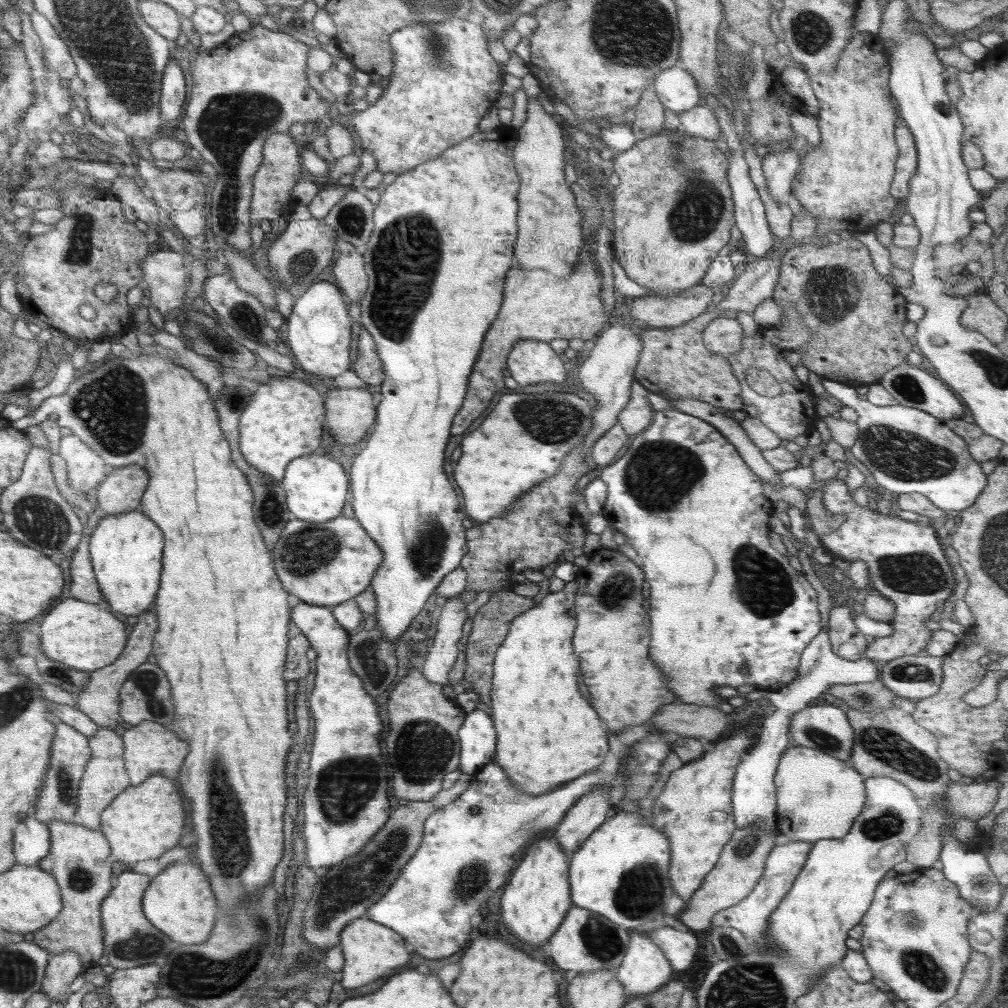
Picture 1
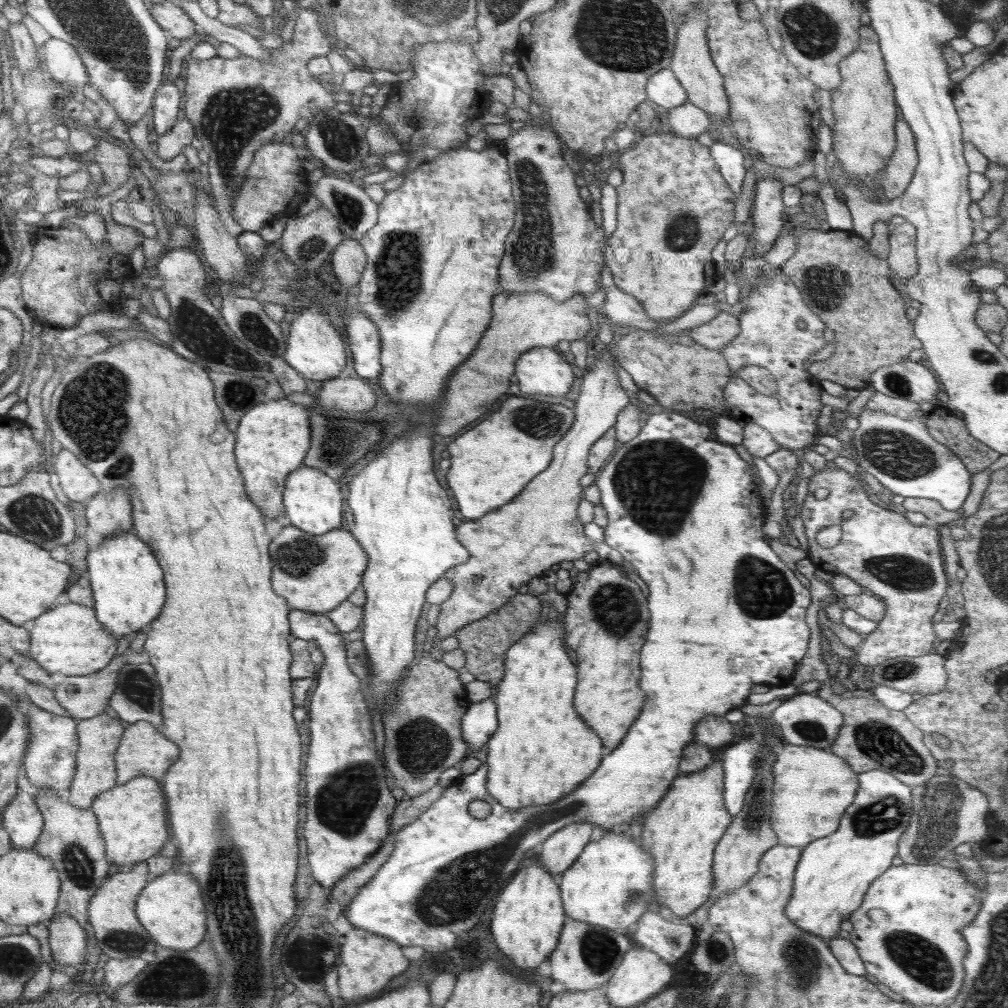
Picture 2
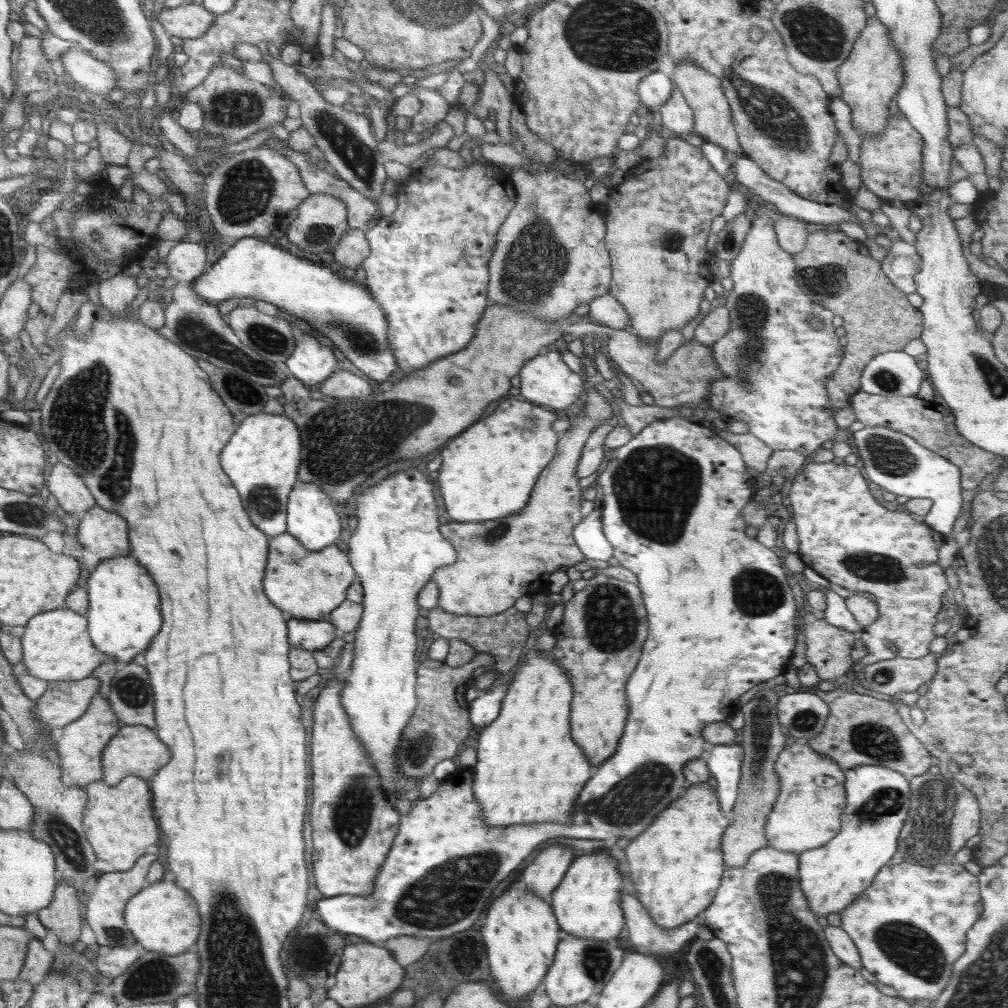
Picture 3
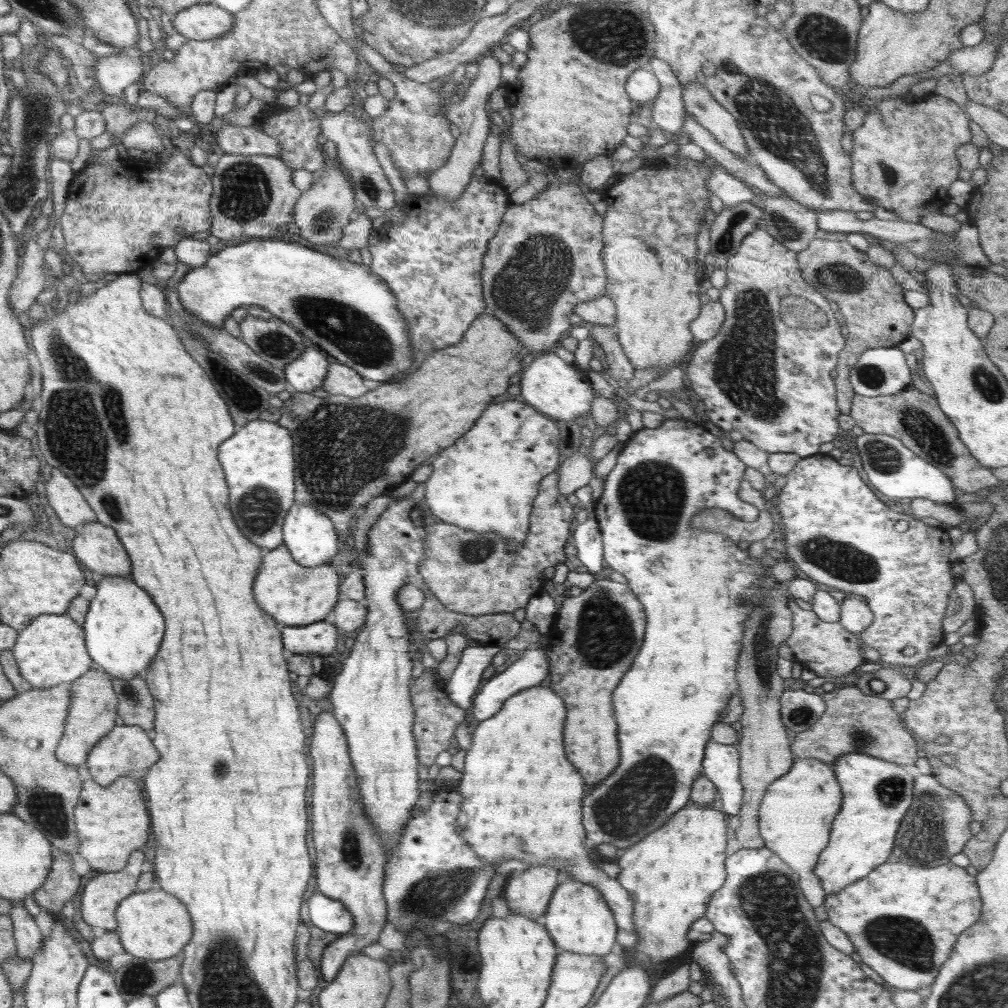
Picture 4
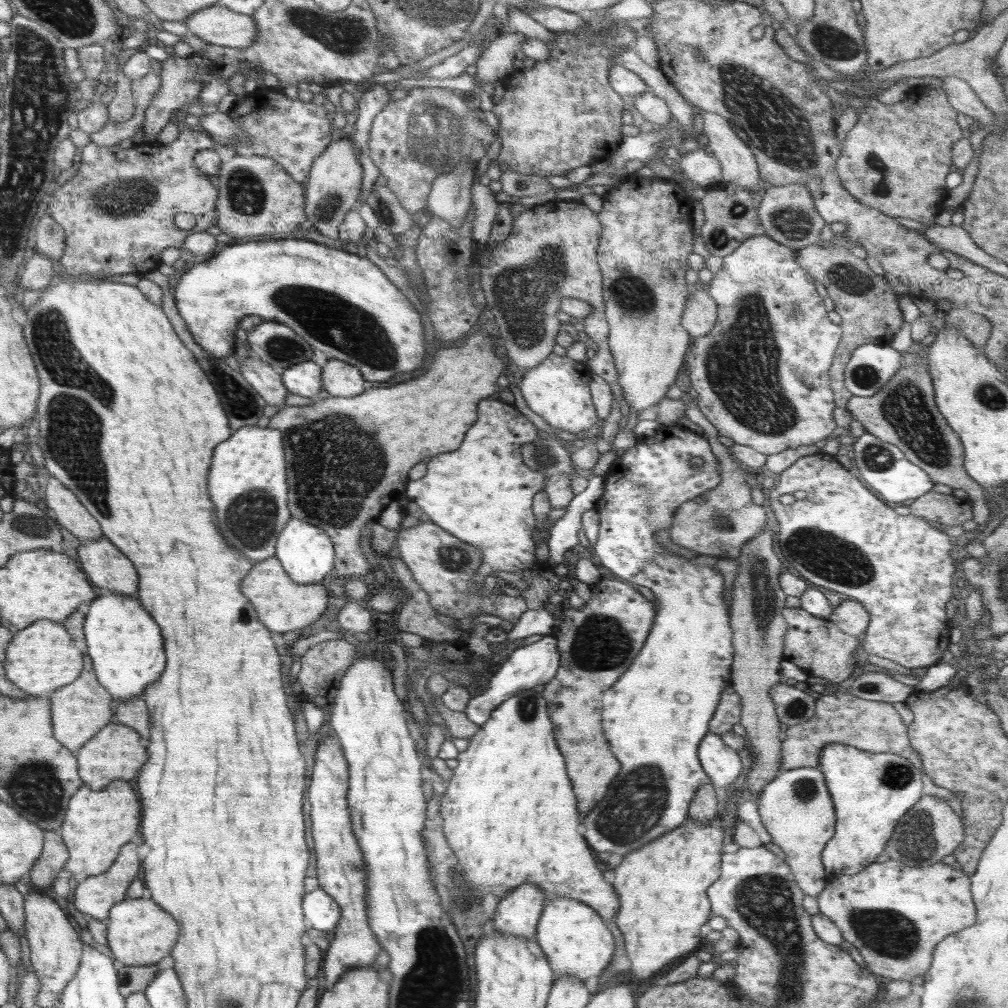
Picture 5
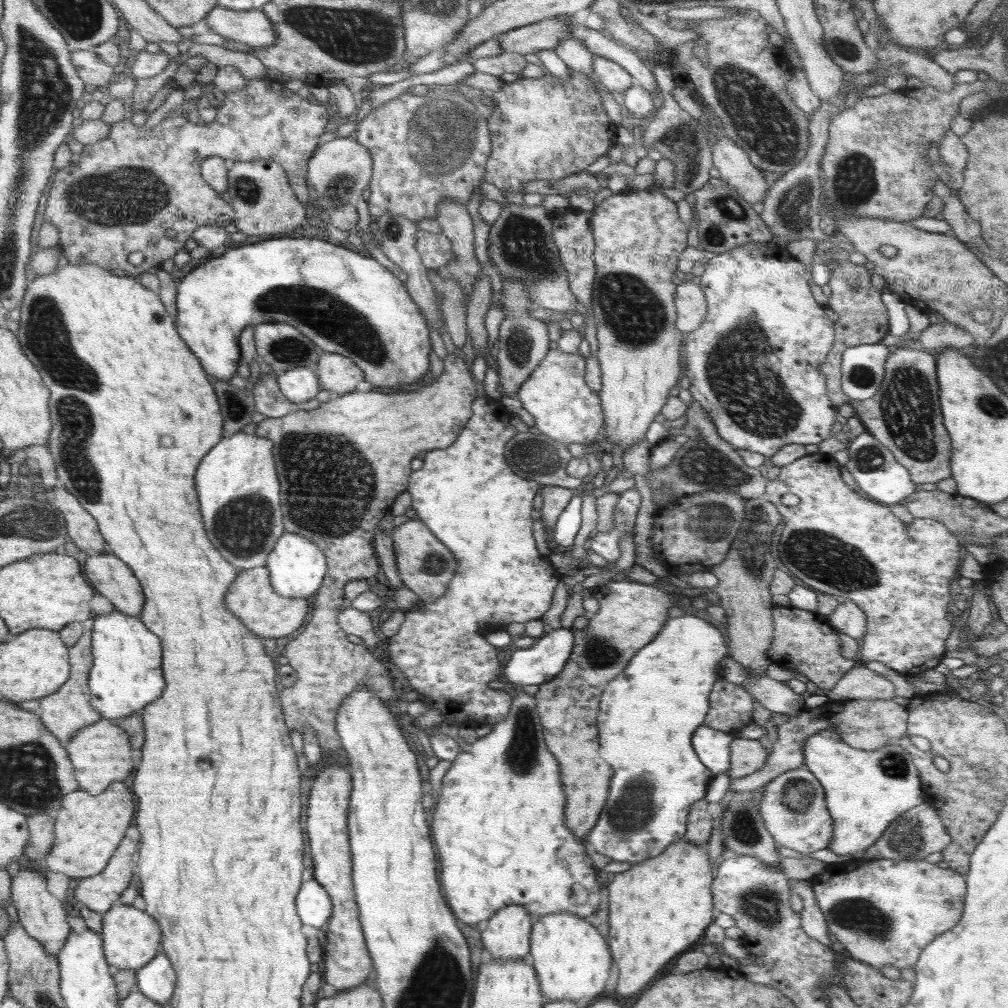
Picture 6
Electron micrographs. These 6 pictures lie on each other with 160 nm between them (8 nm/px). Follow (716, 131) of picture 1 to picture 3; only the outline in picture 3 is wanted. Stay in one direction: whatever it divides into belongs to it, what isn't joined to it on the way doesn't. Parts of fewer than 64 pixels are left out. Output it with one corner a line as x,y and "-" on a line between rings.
673,82
673,91
670,98
659,108
661,124
678,135
688,135
694,126
694,111
688,106
680,89

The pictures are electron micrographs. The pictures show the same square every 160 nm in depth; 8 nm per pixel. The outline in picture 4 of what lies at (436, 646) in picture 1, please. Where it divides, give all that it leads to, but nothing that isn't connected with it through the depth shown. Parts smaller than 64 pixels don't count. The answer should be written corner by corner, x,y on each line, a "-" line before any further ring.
558,471
551,472
543,478
533,502
526,540
511,553
505,551
507,542
498,534
476,534
472,530
464,530
458,526
446,524
444,521
426,526
426,533
424,533
426,537
423,543
427,552
425,552
425,560
419,562
418,579
426,584
431,594
446,608
457,613
482,617
494,613
513,613
518,608
524,608
532,597
543,593
544,584
547,581
544,570
550,566
556,566
559,562
564,563
566,560
564,546
571,539
570,525
577,513
577,507
568,503
567,496
560,492
558,481

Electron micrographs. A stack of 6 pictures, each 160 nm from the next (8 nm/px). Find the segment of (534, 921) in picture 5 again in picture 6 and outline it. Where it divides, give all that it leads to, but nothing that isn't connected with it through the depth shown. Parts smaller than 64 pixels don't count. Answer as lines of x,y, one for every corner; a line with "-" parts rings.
506,906
488,919
486,929
481,933
482,948
497,961
520,961
530,953
530,932
534,919
528,916
524,906

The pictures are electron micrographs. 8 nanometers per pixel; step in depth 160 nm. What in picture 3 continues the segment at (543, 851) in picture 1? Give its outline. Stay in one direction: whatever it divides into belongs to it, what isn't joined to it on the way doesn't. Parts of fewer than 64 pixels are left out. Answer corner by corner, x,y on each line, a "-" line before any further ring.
519,880
512,883
502,896
491,901
484,914
488,916
484,918
486,924
482,928
482,938
488,954
488,962
490,962
490,972
492,972
492,978
496,980
494,984
500,988
500,994
502,994
500,998
510,1002
507,1000
518,1000
518,998
526,998
528,994
541,992
542,980
554,960
558,944
563,937
548,901
536,898
536,893
528,892

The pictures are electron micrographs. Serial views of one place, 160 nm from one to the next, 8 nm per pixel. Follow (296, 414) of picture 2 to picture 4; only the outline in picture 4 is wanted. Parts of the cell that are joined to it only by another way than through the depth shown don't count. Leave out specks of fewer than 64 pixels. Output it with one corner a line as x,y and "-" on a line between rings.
266,420
248,422
239,433
228,438
224,446
220,446
220,463
224,474
228,474
228,490
232,490
232,512
236,514
236,526
240,526
240,530
244,530
243,535
262,550
271,551
280,546
283,543
284,519
295,503
293,440
288,429

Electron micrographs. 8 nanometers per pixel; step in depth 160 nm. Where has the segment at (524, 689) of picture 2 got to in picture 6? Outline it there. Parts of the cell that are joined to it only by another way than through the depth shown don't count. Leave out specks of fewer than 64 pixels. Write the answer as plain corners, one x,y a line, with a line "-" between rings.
516,687
516,697
512,699
510,710
507,717
497,722
489,734
478,737
471,744
469,752
461,752
453,761
450,769
443,777
442,793
436,803
437,809
432,818
432,832
434,834
434,843
438,846
438,852
442,860
441,874
441,890
445,893
445,901
450,907
458,922
464,923
464,926
472,930
474,924
478,924
481,920
491,919
498,910
506,908
506,906
524,906
524,910
530,918
538,920
546,914
554,914
565,912
574,914
576,918
586,918
594,915
598,911
601,902
600,889
597,883
597,870
589,862
587,855
583,851
583,842
578,842
575,834
572,834
566,826
564,826
564,790
562,790
562,782
560,782
560,765
556,762
556,758
552,756
552,752
548,750
544,735
543,726
537,713
537,704
533,696
528,695
522,687

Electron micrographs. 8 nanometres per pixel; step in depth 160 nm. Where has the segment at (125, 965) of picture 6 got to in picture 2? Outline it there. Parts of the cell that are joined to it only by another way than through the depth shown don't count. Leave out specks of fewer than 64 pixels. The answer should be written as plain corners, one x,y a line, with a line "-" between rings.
186,871
168,872
152,879
139,894
136,915
158,946
190,950
204,940
206,910
200,896
200,886

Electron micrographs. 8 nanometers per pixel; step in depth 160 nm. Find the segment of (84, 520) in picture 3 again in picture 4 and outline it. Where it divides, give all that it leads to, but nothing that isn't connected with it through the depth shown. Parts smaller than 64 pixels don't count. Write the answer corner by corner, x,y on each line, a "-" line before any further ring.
98,521
84,524
73,539
74,554
94,572
104,577
130,577
131,557
110,526

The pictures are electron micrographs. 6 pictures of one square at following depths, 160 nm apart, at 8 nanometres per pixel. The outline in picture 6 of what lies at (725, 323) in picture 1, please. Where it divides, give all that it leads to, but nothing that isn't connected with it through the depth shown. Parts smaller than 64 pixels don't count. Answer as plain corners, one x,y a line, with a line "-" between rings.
691,280
676,287
674,295
677,319
675,325
684,334
696,330
707,313
707,302
703,290

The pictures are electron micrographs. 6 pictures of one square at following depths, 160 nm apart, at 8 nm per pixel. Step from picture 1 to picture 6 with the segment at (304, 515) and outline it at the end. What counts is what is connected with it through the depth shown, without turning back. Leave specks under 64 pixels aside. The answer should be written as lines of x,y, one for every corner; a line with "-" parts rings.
284,532
268,553
266,568
274,590
283,597
310,598
322,586
328,567
323,550
298,534

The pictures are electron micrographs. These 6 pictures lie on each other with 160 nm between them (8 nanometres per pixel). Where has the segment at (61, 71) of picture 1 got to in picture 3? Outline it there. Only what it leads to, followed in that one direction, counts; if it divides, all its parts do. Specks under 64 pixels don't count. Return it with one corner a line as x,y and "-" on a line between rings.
80,45
64,52
57,62
62,64
70,81
82,85
89,91
107,95
115,87
115,74
112,67
92,57

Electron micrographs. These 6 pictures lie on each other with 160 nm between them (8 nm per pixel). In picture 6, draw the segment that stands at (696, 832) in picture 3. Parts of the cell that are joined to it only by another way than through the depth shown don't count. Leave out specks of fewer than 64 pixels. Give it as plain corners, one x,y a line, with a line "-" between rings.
682,838
658,856
633,863
630,870
609,879
609,930
605,940
619,966
616,994
620,998
640,992
674,956
691,949
716,919
711,892
713,868
705,845
690,844

